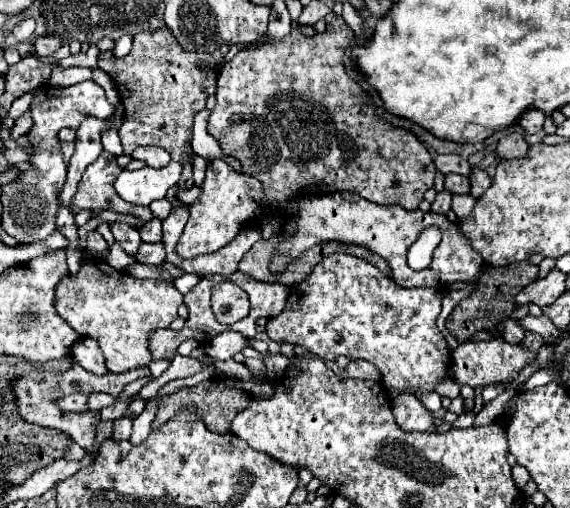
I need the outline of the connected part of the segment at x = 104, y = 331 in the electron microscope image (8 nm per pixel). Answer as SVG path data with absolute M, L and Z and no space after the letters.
M89 259L83 263L77 277L63 277L57 285L57 313L83 337L99 341L105 365L111 373L121 373L135 367L147 367L151 361L149 333L169 327L177 319L177 309L183 295L169 281L135 279L113 269L107 261Z

